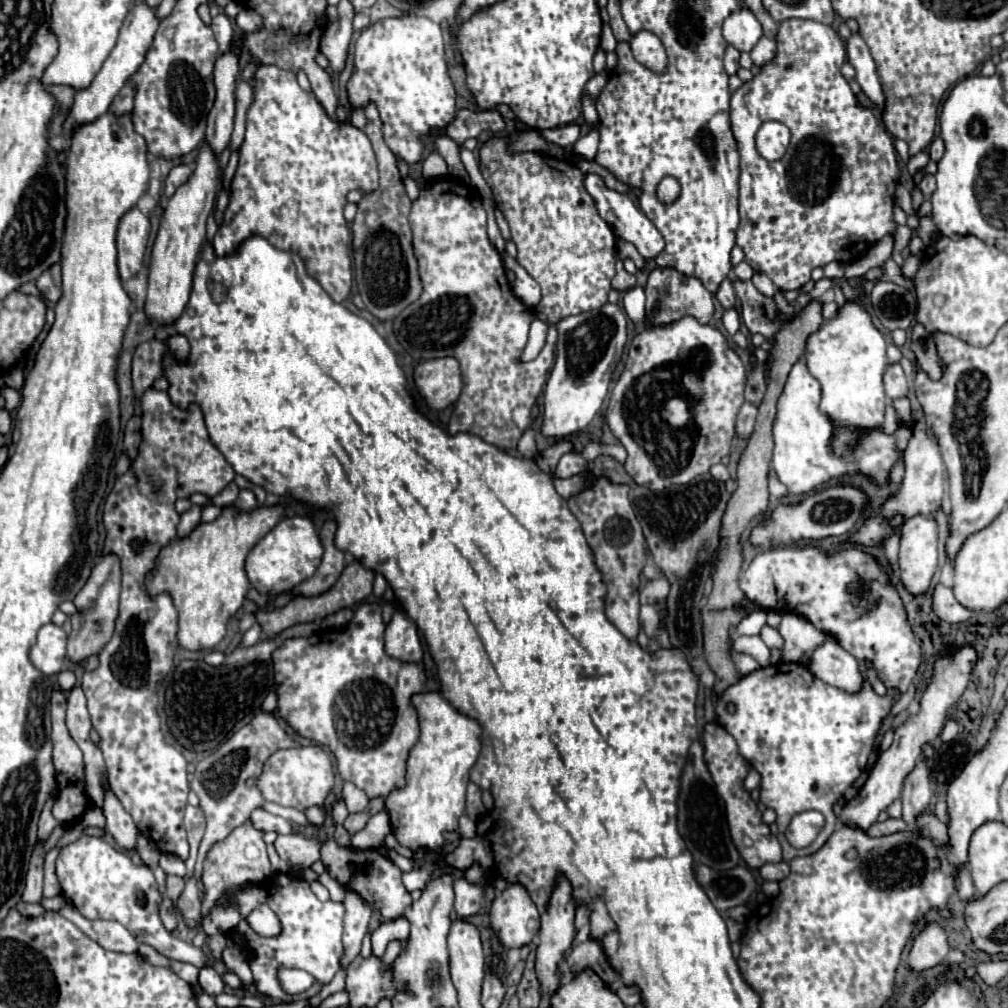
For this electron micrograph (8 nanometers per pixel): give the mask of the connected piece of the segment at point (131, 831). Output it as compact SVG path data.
M103 777L103 789L105 789L105 799L103 799L103 815L107 819L107 825L105 829L113 835L115 843L125 849L125 851L131 851L135 849L137 845L137 835L139 835L139 829L135 827L131 815L123 809L123 805L119 803L119 799L113 795L113 791L109 789L109 783L107 779Z

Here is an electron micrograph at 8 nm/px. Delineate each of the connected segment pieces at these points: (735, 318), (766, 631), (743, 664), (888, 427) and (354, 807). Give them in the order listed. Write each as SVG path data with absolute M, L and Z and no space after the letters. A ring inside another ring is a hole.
M725 309L725 311L723 311L723 325L725 325L725 329L727 329L731 335L735 335L735 333L739 331L741 317L739 317L737 309Z
M765 625L765 627L761 629L761 639L765 641L765 645L767 645L769 649L781 649L781 647L783 647L783 637L779 635L777 629L773 629L773 627L769 627L769 625Z
M733 639L729 641L729 655L731 655L731 661L735 663L735 667L741 671L741 675L747 675L747 673L759 669L759 663L757 663L751 655L745 655L745 653L735 651L735 647L733 647Z
M889 403L887 409L885 409L885 423L883 423L883 429L885 433L893 433L897 429L897 413L895 413L895 407Z
M345 783L341 795L343 795L345 803L347 803L349 813L359 813L359 811L363 811L369 805L367 795L361 789L357 789L353 783Z

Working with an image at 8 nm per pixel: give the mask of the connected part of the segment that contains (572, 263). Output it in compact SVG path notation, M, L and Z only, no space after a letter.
M491 137L487 139L481 147L479 147L479 169L481 169L481 175L483 179L487 181L487 185L491 187L493 191L493 199L497 203L497 207L501 209L501 213L505 215L505 221L511 229L511 239L513 243L517 245L517 261L519 265L539 283L541 287L541 301L539 305L533 309L535 317L545 321L545 323L557 323L565 317L571 317L571 315L579 315L579 313L585 313L585 311L591 311L591 309L599 309L607 303L607 295L611 291L611 279L615 277L615 261L617 261L617 251L615 251L615 235L611 231L611 227L599 217L597 209L595 209L595 201L593 197L587 193L585 185L583 185L583 177L585 173L579 171L579 167L575 163L569 163L569 161L561 161L561 159L555 159L555 157L545 157L541 153L533 153L533 151L525 151L525 153L513 153L509 151L509 145L511 145L511 139L509 137Z

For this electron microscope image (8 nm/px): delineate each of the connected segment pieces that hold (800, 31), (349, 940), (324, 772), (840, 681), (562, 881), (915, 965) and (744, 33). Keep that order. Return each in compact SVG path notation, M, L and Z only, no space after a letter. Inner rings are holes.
M785 19L779 23L779 31L777 31L777 53L775 57L761 67L761 73L755 75L751 81L743 83L733 95L731 95L731 129L735 133L735 141L739 145L739 215L741 215L741 223L739 229L735 233L735 243L743 249L745 253L745 263L749 263L755 271L767 273L767 277L781 289L799 289L809 281L809 275L815 267L819 265L827 265L831 261L841 261L843 249L851 249L855 255L863 253L869 245L881 241L887 233L895 233L897 225L893 223L893 195L895 195L895 187L899 183L899 167L897 167L897 151L893 147L893 137L887 133L885 125L873 115L871 109L861 107L855 93L851 91L849 83L845 81L845 77L841 75L841 65L845 63L845 43L841 41L841 37L823 23L817 21L805 21L805 19ZM765 119L773 119L773 121L781 121L789 127L791 131L791 143L787 153L777 159L777 161L767 161L759 155L759 151L755 149L755 133L757 129L765 123Z
M347 891L345 895L345 919L343 919L343 947L345 947L345 955L341 959L341 963L347 967L361 949L361 939L367 931L369 919L371 919L371 907L367 905L367 901L363 901L363 897L359 897L359 893L355 891Z
M307 745L273 753L265 763L263 775L255 783L267 801L305 811L311 805L323 805L323 801L335 787L335 775L337 771L333 765L331 751L321 745Z
M829 639L825 641L823 647L811 653L809 671L817 679L837 689L843 689L847 693L857 693L865 683L865 677L859 669L857 659Z
M559 877L557 887L553 891L553 897L549 901L549 907L541 915L541 931L539 931L541 943L537 947L537 959L535 959L535 969L537 969L537 977L539 977L541 995L553 995L561 987L563 973L561 973L559 965L567 957L567 953L569 953L569 949L573 945L573 939L575 939L573 917L575 917L575 903L571 899L571 885L569 885L569 881L565 877Z
M929 923L915 939L907 963L915 973L921 973L939 965L947 957L947 953L949 945L943 927L939 923Z
M741 7L739 11L731 13L731 17L727 17L727 21L723 23L723 37L737 51L751 51L761 39L761 35L761 23L747 7Z

